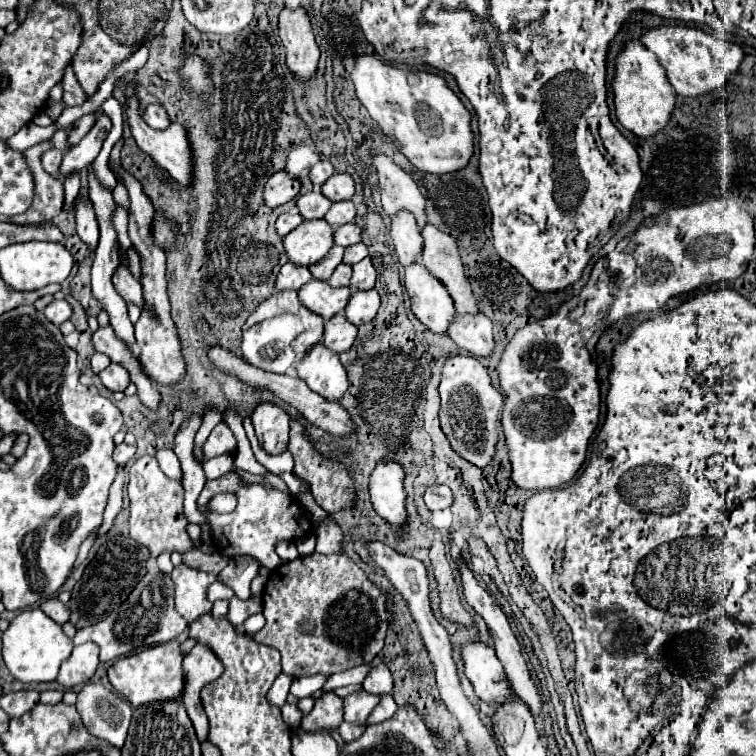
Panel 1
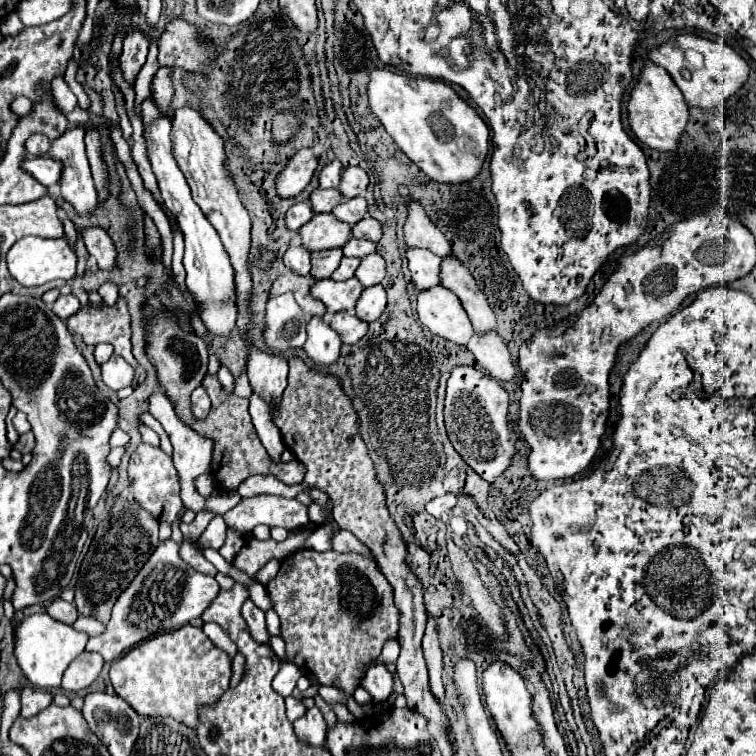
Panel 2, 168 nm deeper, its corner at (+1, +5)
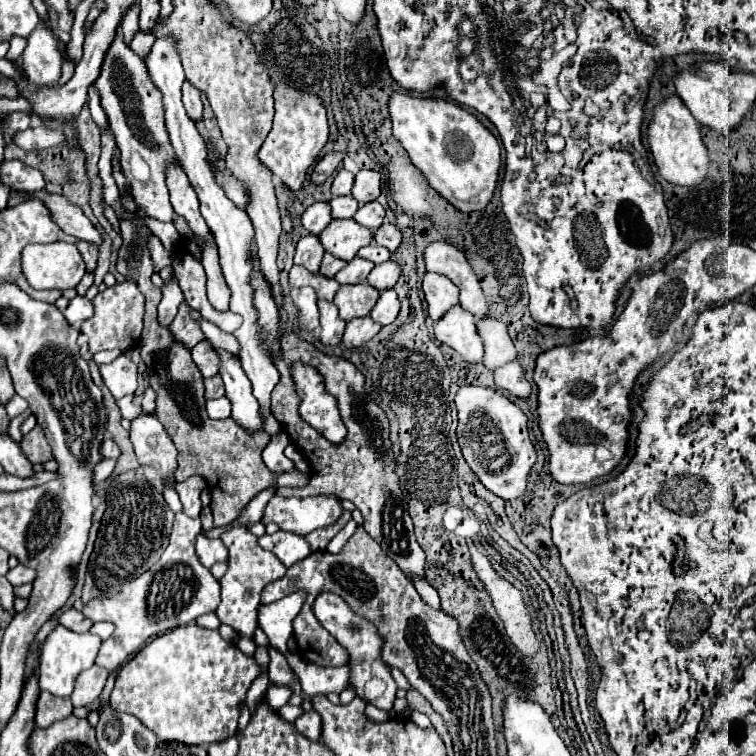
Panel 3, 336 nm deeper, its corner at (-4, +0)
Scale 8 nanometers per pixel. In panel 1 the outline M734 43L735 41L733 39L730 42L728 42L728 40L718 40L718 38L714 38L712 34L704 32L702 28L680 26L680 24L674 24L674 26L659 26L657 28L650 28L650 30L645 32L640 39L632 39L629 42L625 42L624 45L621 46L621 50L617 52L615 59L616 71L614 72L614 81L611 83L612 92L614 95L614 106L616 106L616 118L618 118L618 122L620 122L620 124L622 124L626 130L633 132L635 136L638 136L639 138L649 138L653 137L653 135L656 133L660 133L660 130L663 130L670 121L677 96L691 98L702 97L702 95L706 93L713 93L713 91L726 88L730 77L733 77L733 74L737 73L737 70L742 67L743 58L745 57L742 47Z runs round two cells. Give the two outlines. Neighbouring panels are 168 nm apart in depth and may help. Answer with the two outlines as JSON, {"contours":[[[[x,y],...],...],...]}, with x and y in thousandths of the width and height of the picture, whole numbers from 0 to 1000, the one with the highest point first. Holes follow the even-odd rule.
{"contours":[[[[899,32],[860,37],[845,53],[870,77],[884,108],[898,128],[929,128],[934,123],[960,116],[966,102],[981,89],[985,75],[984,66],[976,58],[971,58],[970,52],[966,56],[950,53],[929,37]]],[[[836,52],[821,61],[815,73],[812,107],[808,110],[815,140],[815,156],[828,172],[845,183],[864,181],[886,160],[896,123],[881,103],[877,87],[866,71],[856,66],[845,52]]]]}

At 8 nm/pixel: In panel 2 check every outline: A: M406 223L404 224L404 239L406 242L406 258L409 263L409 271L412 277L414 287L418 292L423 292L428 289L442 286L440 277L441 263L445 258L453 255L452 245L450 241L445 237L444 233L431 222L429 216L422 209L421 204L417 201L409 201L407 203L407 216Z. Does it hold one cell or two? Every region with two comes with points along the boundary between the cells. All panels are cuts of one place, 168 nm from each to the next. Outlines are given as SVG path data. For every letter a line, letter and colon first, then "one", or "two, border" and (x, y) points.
A: two, border (407, 248), (409, 246), (426, 248), (442, 259)

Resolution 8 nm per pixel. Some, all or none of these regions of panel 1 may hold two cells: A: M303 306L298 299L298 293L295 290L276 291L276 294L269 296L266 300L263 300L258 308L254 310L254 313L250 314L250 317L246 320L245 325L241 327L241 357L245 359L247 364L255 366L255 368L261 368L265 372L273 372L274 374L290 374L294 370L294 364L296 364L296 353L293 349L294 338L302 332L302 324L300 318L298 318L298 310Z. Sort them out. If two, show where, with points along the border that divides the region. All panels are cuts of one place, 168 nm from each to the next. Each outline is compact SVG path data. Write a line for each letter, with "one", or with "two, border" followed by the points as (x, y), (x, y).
A: two, border (297, 315), (288, 312), (279, 313), (259, 321), (242, 333)

